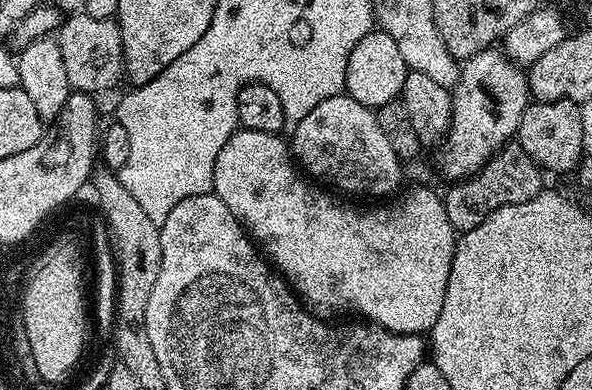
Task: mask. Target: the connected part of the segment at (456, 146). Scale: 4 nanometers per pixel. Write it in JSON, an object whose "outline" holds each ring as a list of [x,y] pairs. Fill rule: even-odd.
{"outline":[[[487,49],[476,53],[471,59],[461,60],[458,81],[452,88],[454,104],[450,127],[433,152],[434,163],[438,166],[439,173],[444,178],[450,179],[446,181],[467,179],[469,175],[474,175],[494,156],[495,151],[502,150],[517,136],[520,117],[528,106],[529,94],[530,86],[526,80],[526,71],[519,64],[506,58],[501,50]]]}

